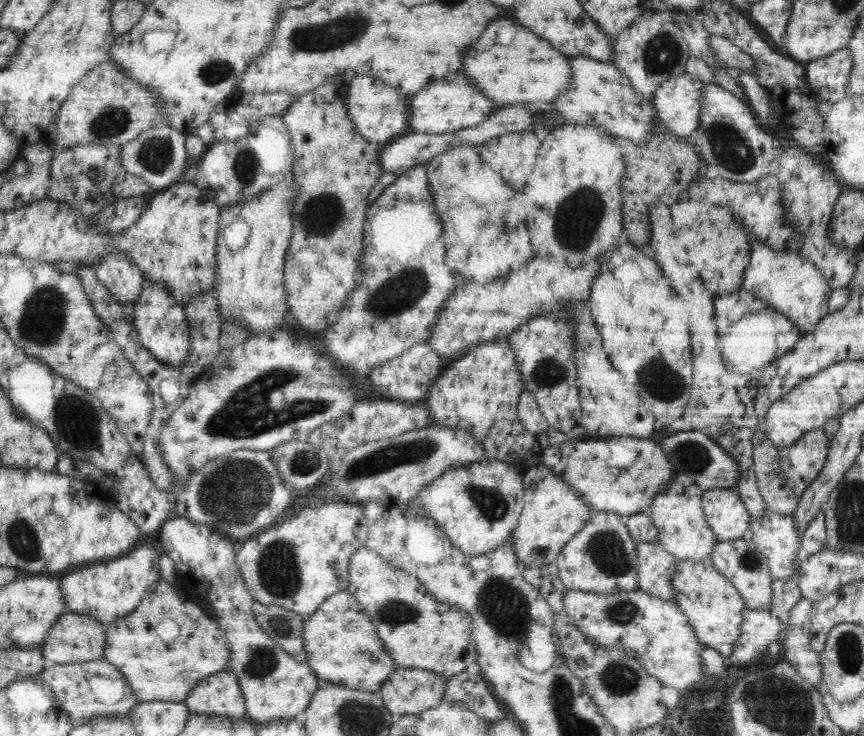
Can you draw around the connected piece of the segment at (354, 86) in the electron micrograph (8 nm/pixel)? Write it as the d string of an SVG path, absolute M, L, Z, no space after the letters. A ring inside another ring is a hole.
M356 75L345 83L348 94L344 103L348 116L354 123L355 131L366 142L380 147L408 130L407 124L410 115L408 97L401 95L393 86L386 84L380 78L368 75Z

